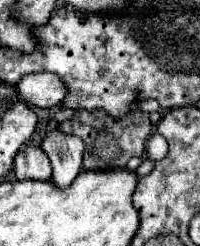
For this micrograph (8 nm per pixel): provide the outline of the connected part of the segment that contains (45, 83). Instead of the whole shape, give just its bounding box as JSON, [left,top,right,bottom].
[16,72,68,108]

